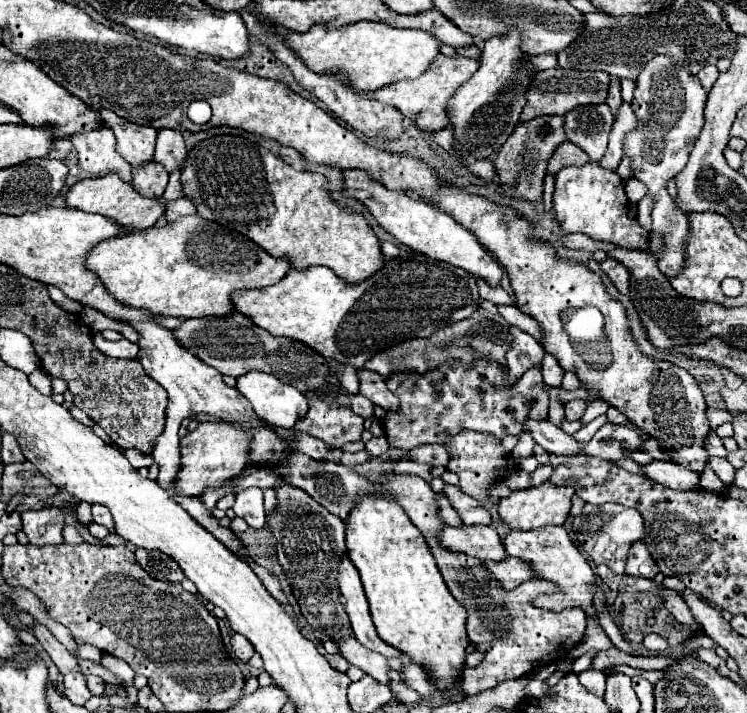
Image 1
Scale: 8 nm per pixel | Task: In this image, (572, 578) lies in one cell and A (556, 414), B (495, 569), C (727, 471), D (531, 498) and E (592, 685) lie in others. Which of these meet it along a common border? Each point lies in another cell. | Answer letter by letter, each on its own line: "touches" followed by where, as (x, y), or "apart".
A: apart
B: touches (525, 561)
C: apart
D: touches (534, 528)
E: apart

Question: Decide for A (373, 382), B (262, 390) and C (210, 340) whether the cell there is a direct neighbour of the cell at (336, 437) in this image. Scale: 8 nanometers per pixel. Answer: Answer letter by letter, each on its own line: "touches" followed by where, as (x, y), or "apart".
A: apart
B: touches (305, 412)
C: touches (312, 391)

